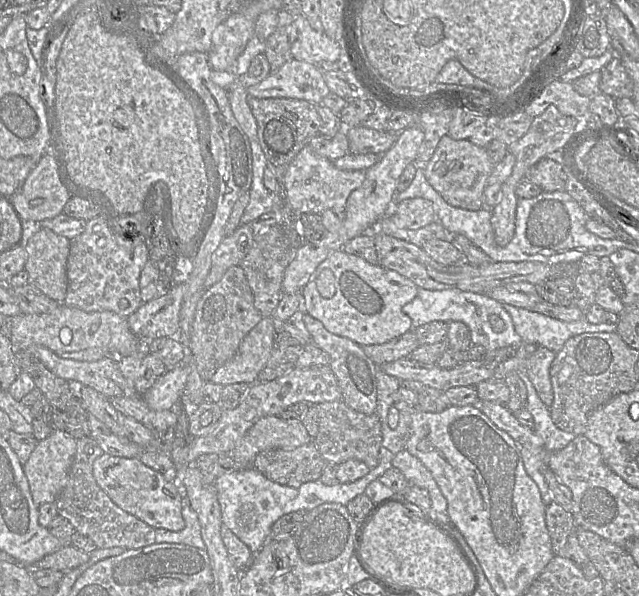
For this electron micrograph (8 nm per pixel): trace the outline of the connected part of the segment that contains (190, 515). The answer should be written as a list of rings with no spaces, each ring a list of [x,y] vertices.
[[[184,498],[182,517],[185,527],[180,531],[169,531],[162,528],[155,530],[156,543],[182,543],[204,549],[205,544],[201,535],[201,526],[197,513],[192,509],[189,502]]]

